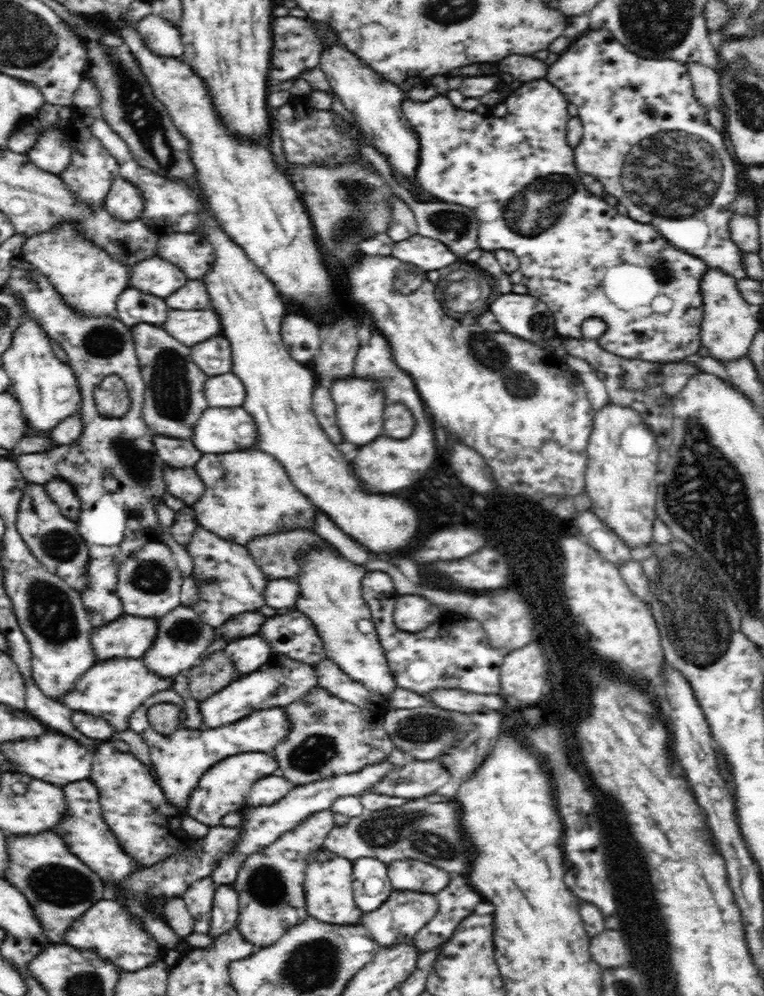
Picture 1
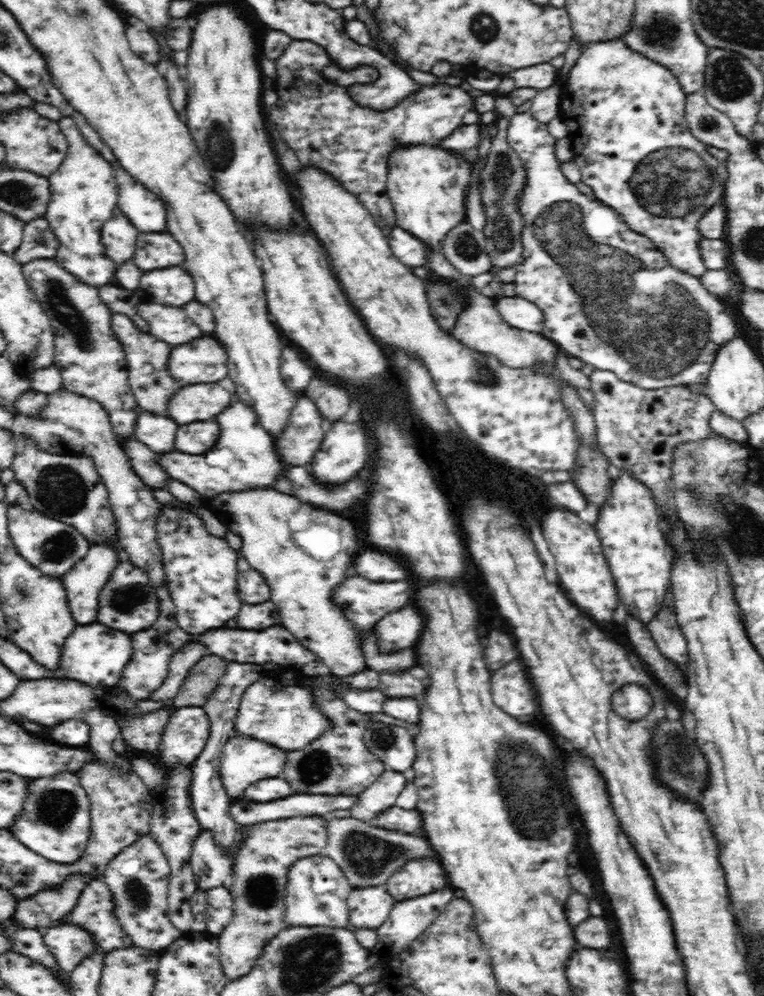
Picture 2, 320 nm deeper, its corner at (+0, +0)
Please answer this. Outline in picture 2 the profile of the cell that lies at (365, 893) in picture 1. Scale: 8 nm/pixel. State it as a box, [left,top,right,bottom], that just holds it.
[348,886,396,931]

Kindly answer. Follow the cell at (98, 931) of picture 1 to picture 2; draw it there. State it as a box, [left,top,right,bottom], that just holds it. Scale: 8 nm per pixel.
[43,922,100,974]

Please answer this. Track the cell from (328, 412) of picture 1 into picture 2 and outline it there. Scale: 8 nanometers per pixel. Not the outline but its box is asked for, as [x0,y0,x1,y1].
[275,397,328,466]

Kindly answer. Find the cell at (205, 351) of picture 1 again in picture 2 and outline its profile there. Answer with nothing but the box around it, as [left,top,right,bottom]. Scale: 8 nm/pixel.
[167,338,228,386]

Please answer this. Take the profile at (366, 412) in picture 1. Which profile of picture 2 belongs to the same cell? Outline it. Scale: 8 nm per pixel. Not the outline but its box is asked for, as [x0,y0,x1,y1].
[311,420,368,484]

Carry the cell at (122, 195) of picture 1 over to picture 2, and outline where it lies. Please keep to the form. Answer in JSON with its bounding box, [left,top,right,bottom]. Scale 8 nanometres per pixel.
[101,208,138,266]

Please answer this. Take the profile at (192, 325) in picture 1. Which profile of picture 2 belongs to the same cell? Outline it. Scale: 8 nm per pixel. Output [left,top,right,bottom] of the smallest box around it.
[137,304,200,344]

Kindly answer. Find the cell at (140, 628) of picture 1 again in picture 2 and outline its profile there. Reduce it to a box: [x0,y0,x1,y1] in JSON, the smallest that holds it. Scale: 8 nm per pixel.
[59,624,132,688]

